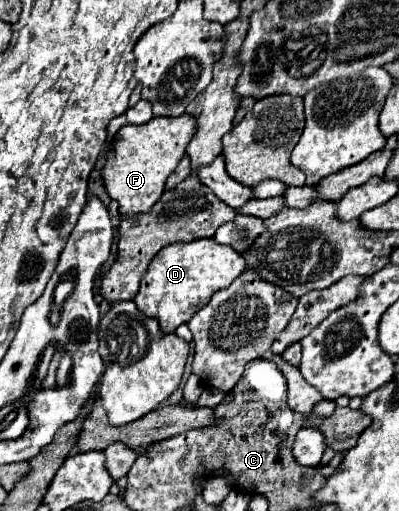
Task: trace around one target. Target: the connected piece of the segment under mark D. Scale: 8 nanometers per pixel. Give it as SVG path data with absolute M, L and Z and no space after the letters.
M201 238L193 242L177 242L163 248L155 260L149 264L141 280L139 294L133 298L137 308L145 316L159 318L163 332L175 332L185 324L201 306L209 304L213 292L227 288L237 276L245 272L245 258L229 246L217 244L213 238Z

